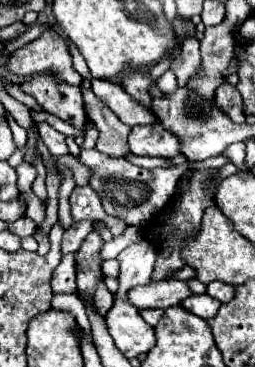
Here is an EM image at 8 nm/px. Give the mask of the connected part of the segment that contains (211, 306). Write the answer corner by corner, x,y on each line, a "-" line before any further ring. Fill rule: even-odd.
205,293
205,295
191,295
191,297
183,299
181,305
183,305
185,309
189,309
191,313
203,317
203,319
215,317
217,311
219,311
219,307
221,307
221,303
219,303
217,299
213,299
211,295
207,295
207,293

